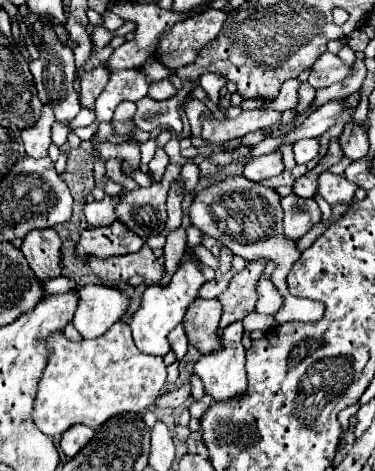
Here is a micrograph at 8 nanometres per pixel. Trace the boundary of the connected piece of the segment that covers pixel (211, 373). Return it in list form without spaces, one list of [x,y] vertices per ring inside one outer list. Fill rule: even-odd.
[[[230,323],[222,333],[220,333],[220,351],[212,351],[212,355],[202,355],[194,363],[194,373],[202,379],[204,391],[214,399],[230,399],[246,391],[246,369],[244,369],[244,347],[242,347],[242,323]]]

